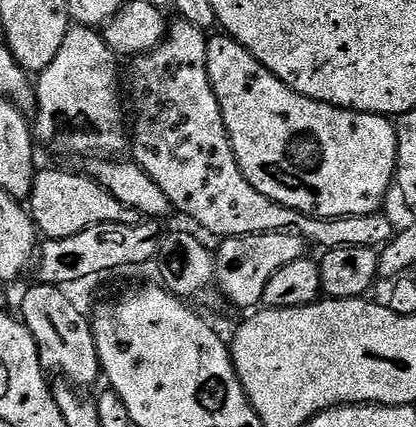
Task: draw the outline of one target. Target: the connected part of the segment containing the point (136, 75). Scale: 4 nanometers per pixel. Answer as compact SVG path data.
M177 17L168 24L164 41L146 55L136 56L129 67L129 76L124 76L123 87L129 90L129 99L133 102L131 115L131 151L132 162L137 163L167 193L167 201L174 212L182 211L189 219L194 219L199 226L221 239L234 239L263 233L287 231L296 233L302 239L313 243L320 249L335 247L371 247L380 249L393 238L395 226L385 213L360 215L359 217L339 217L338 219L314 219L295 209L281 207L275 201L263 197L243 177L231 149L227 125L207 73L207 45L209 39L200 27L191 25L186 19Z

